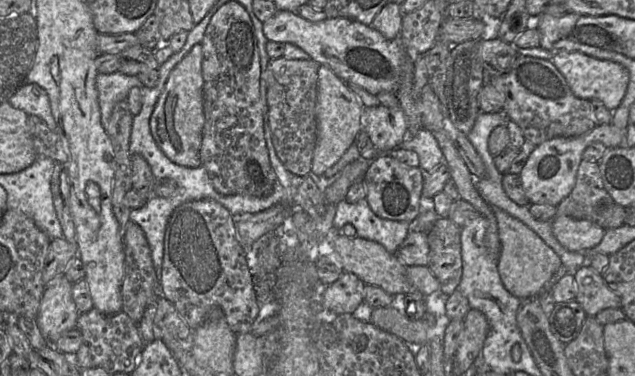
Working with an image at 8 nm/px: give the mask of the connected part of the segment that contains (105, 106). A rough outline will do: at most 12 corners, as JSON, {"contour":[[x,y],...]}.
{"contour":[[98,74],[101,124],[106,131],[114,106],[129,90],[142,87],[137,76]]}

